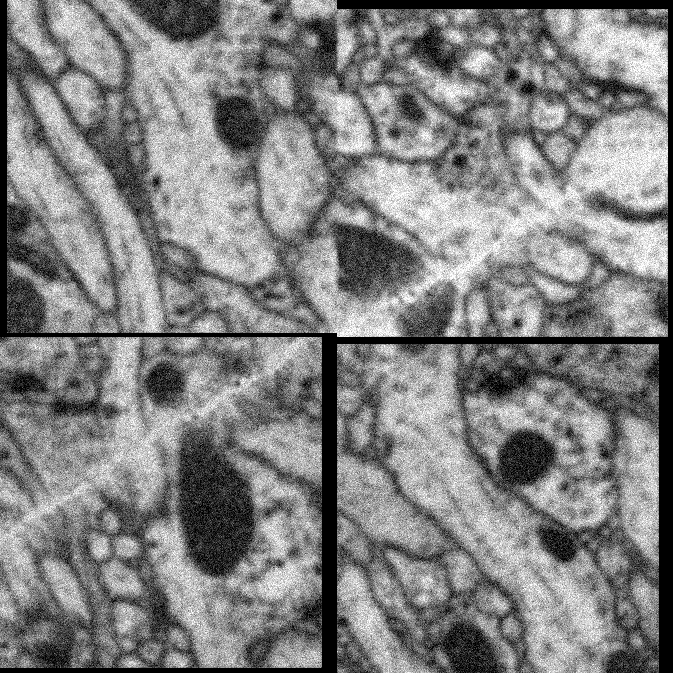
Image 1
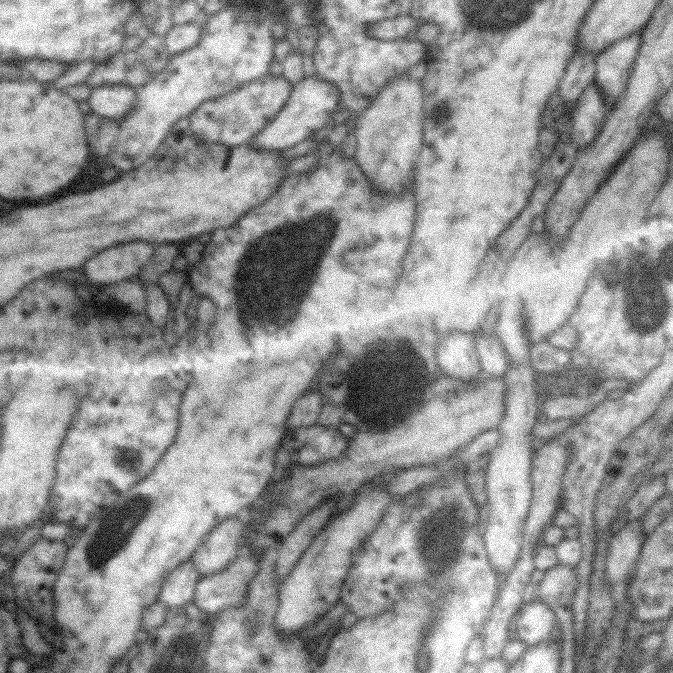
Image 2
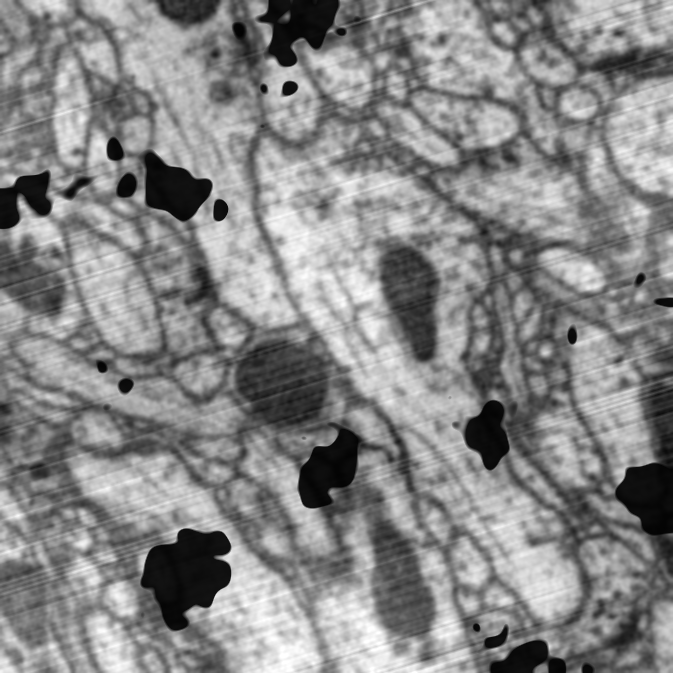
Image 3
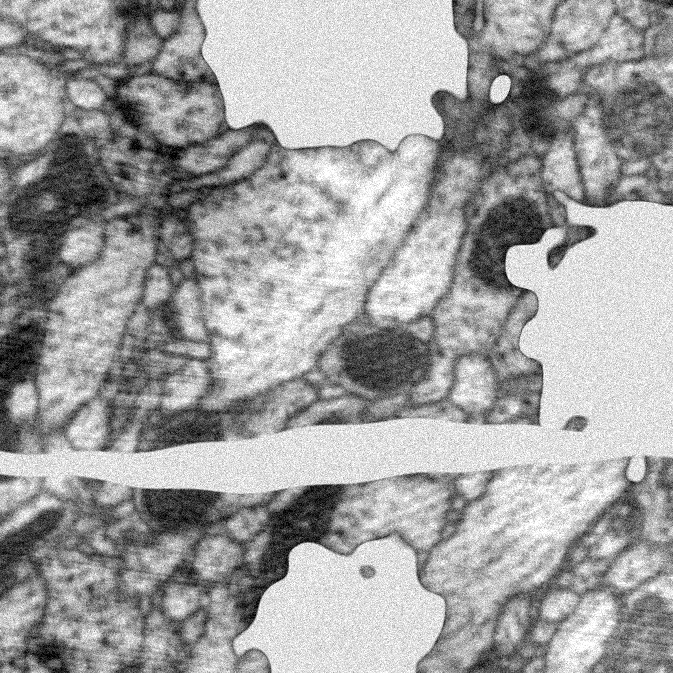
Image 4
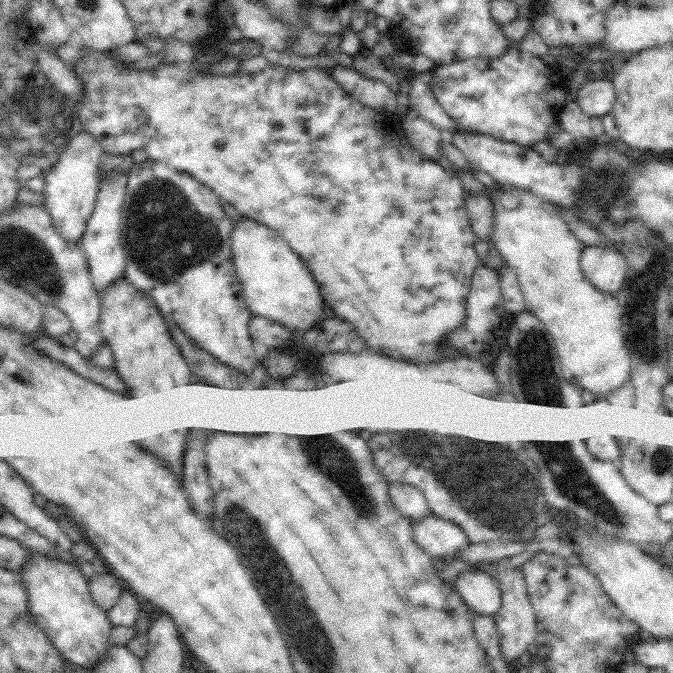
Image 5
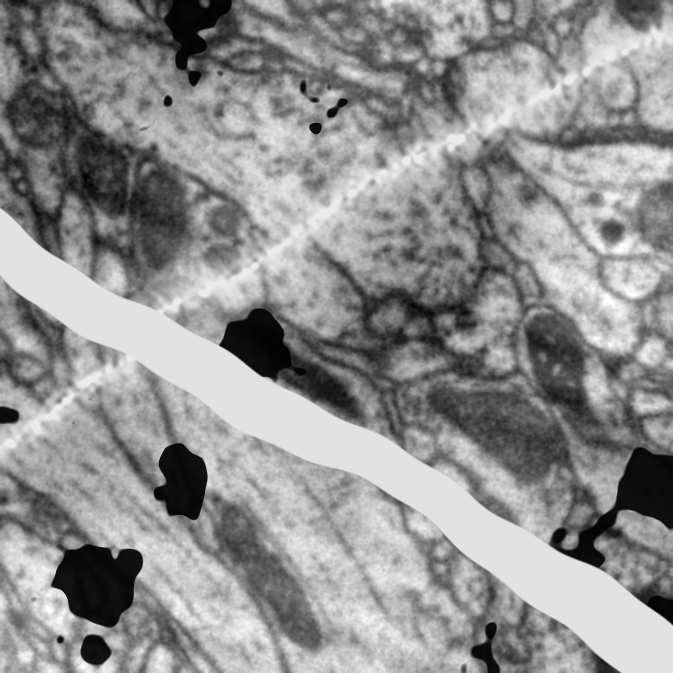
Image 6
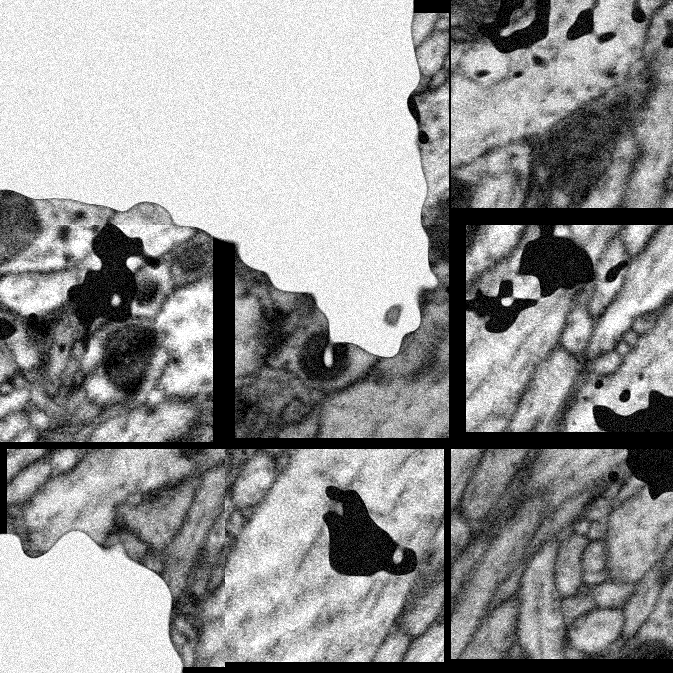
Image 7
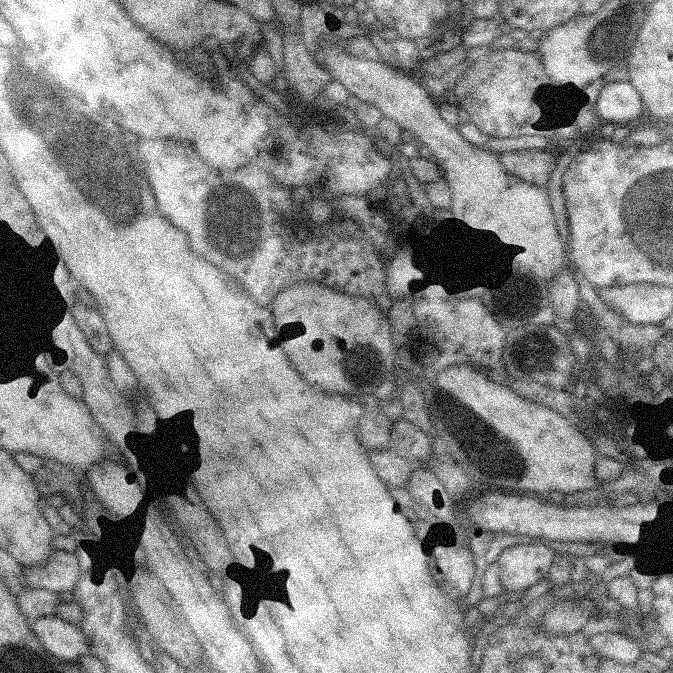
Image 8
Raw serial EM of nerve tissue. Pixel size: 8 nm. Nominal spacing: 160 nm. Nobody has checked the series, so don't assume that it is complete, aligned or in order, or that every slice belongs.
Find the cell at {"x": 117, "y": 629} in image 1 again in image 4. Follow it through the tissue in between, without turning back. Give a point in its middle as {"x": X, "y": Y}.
{"x": 557, "y": 604}

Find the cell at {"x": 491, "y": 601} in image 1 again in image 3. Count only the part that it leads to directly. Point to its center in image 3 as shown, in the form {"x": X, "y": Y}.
{"x": 472, "y": 569}

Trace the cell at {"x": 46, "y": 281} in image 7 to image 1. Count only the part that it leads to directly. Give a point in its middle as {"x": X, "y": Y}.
{"x": 568, "y": 260}

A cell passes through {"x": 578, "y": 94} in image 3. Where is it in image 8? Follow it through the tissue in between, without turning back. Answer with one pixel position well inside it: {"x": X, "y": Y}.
{"x": 619, "y": 103}

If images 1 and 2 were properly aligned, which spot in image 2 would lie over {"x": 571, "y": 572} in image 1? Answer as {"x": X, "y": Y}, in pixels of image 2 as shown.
{"x": 86, "y": 573}

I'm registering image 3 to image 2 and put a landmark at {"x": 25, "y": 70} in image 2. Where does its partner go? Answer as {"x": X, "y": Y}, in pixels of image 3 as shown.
{"x": 657, "y": 72}

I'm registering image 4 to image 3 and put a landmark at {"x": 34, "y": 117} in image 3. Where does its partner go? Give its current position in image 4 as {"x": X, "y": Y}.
{"x": 638, "y": 107}

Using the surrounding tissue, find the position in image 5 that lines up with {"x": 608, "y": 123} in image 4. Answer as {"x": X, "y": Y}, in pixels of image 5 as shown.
{"x": 64, "y": 125}

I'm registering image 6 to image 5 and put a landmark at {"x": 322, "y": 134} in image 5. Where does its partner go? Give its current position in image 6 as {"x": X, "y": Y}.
{"x": 323, "y": 140}

